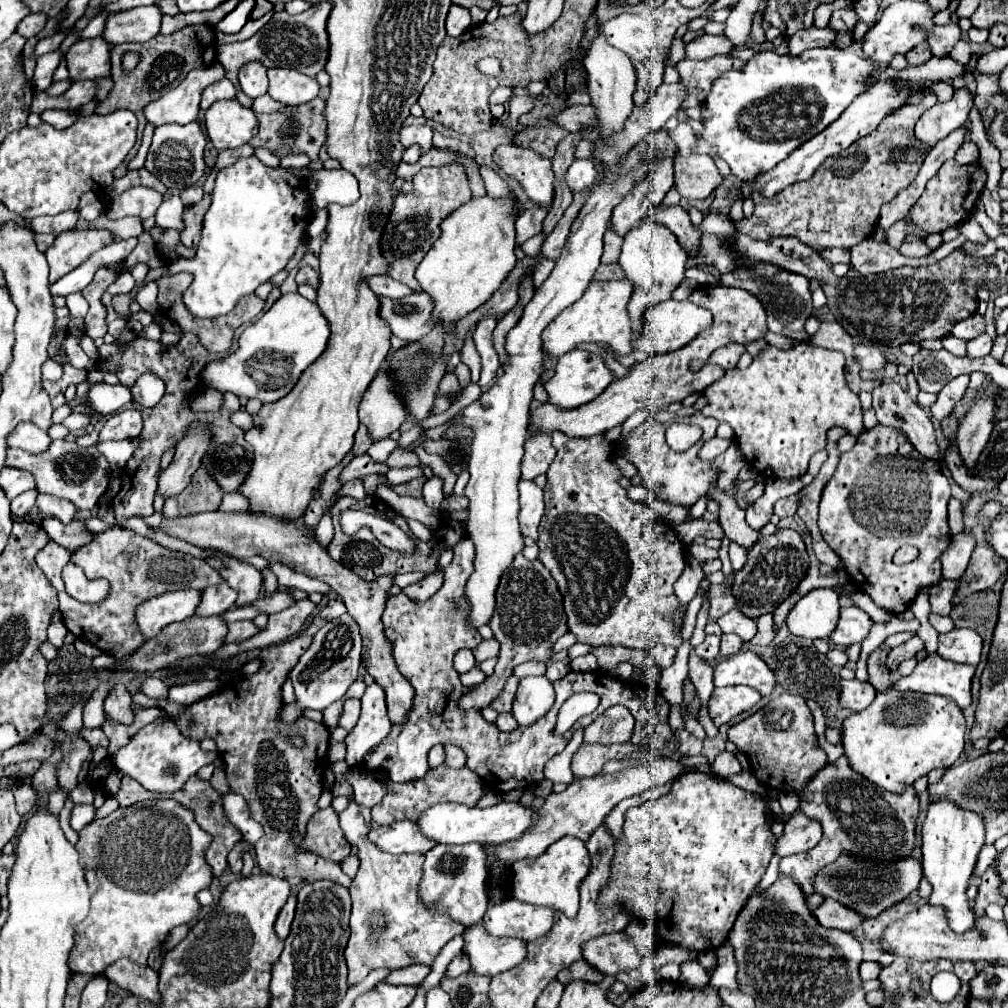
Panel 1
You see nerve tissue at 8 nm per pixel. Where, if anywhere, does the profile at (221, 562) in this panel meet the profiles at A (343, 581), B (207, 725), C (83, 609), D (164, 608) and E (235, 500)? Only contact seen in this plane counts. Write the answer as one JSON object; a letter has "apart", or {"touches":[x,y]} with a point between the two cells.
{"A":{"touches":[227,555]},"B":"apart","C":{"touches":[216,569]},"D":"apart","E":"apart"}

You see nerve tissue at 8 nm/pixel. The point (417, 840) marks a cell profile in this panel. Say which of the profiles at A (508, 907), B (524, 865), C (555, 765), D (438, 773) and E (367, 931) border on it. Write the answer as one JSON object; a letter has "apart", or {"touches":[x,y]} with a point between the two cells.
{"A":"apart","B":"apart","C":"apart","D":{"touches":[397,820]},"E":{"touches":[389,852]}}

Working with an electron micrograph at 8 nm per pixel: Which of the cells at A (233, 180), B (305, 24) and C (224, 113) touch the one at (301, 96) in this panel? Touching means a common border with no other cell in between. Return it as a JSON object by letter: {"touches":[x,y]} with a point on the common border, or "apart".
{"A":"apart","B":{"touches":[296,70]},"C":"apart"}

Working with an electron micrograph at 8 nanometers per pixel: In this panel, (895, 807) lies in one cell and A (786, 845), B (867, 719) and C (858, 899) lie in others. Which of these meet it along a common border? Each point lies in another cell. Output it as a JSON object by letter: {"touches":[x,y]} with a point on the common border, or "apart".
{"A":{"touches":[817,842]},"B":{"touches":[873,782]},"C":{"touches":[855,859]}}

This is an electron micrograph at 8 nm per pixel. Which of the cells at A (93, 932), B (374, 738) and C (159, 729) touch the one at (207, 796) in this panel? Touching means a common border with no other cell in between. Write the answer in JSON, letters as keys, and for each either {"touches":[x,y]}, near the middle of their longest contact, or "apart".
{"A":{"touches":[200,828]},"B":"apart","C":{"touches":[183,786]}}

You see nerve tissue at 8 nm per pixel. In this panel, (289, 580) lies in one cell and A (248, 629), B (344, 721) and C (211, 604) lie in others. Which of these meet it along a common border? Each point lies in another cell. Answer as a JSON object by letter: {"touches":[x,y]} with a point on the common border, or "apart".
{"A":"apart","B":"apart","C":"apart"}

